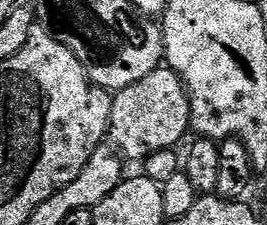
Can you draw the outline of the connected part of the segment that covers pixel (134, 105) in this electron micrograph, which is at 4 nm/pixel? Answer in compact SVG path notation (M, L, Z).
M168 65L156 67L143 77L143 81L116 92L112 101L107 139L126 160L157 155L175 146L185 134L190 134L189 95L181 78Z

